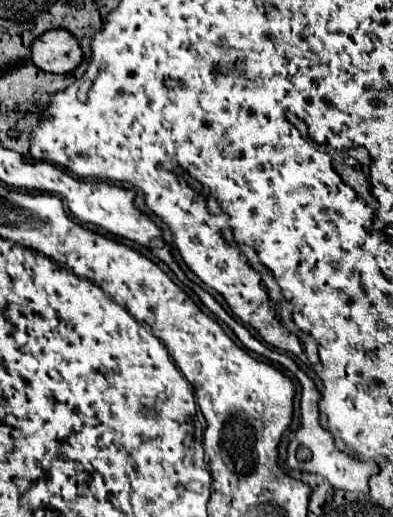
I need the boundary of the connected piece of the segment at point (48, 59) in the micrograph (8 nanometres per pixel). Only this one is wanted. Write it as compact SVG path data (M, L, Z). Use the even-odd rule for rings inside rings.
M52 29L34 41L32 61L48 73L72 73L82 63L82 49L70 31Z

